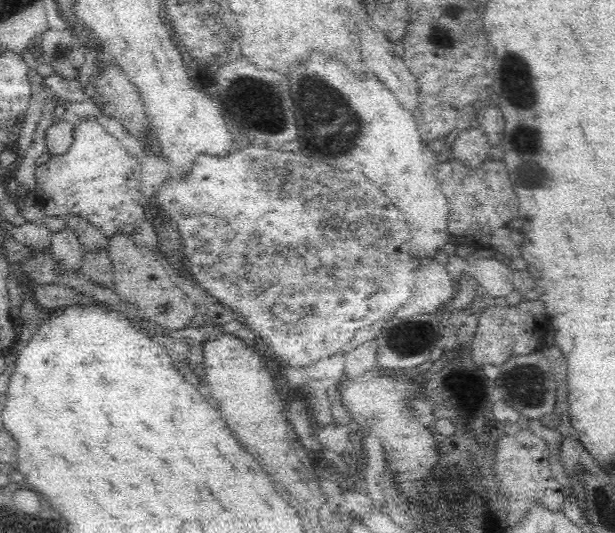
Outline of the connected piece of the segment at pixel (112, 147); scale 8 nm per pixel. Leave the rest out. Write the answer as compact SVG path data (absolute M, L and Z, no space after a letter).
M86 117L75 124L68 151L64 155L50 156L47 162L40 163L35 169L35 184L42 189L42 196L38 198L41 211L48 217L78 215L98 227L108 240L115 235L137 232L142 221L146 219L144 197L140 192L140 161L128 157L126 153L126 147L122 146L120 138L106 132L96 119L90 120Z

